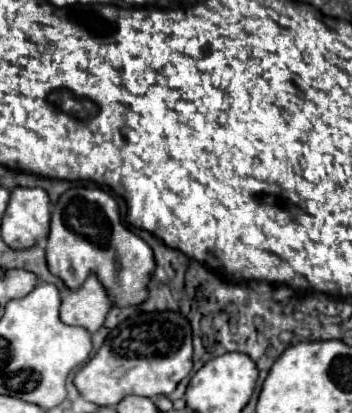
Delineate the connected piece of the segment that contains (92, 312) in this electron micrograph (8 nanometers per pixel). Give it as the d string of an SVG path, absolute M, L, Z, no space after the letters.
M94 274L74 292L70 292L60 306L60 320L70 326L82 326L88 332L96 332L110 310L110 300L106 290Z

